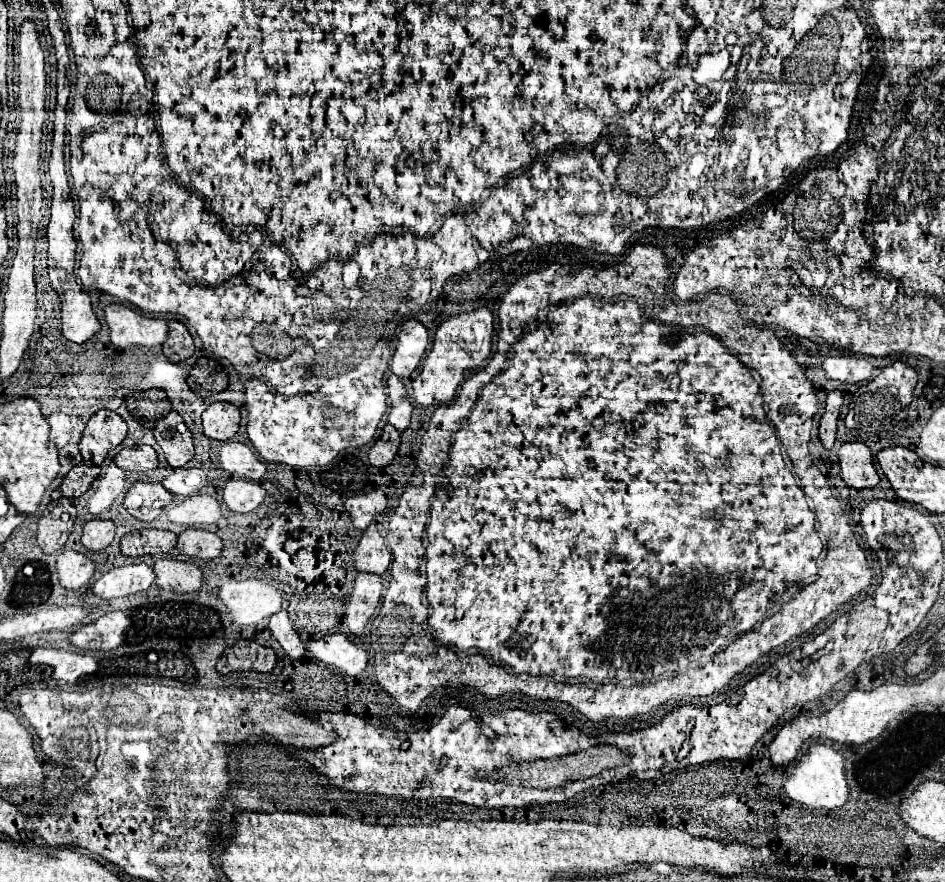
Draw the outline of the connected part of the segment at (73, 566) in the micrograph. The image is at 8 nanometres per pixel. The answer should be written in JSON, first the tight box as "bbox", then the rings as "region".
{"bbox":[57,550,95,590],"region":[[[63,550],[57,558],[57,570],[59,570],[59,582],[67,590],[79,590],[87,586],[95,574],[95,562],[87,558],[85,554]]]}

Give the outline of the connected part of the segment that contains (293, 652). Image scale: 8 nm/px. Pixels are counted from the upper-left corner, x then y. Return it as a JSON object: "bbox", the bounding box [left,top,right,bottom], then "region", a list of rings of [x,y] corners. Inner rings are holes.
{"bbox":[269,610,305,658],"region":[[[285,610],[277,612],[271,616],[269,620],[269,630],[273,634],[273,638],[283,646],[283,650],[291,656],[291,658],[301,658],[305,654],[305,644],[301,642],[297,630],[293,628],[289,614]]]}

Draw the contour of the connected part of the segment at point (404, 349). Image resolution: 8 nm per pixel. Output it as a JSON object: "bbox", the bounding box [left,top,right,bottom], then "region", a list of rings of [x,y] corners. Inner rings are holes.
{"bbox":[389,318,429,378],"region":[[[415,318],[407,320],[401,326],[397,348],[389,364],[391,372],[397,374],[399,378],[411,378],[427,350],[427,342],[429,342],[429,336],[425,326]]]}

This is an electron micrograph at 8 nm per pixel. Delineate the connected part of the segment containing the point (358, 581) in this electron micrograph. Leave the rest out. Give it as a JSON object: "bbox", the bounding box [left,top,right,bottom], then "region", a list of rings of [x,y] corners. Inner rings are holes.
{"bbox":[341,572,383,636],"region":[[[359,572],[355,576],[355,584],[353,584],[353,592],[351,592],[351,598],[347,604],[341,604],[341,606],[347,606],[347,628],[351,630],[353,636],[357,634],[363,634],[365,630],[365,624],[369,622],[369,618],[373,616],[379,600],[381,600],[381,590],[383,590],[383,584],[381,584],[381,576],[377,574],[369,574],[369,572]]]}

